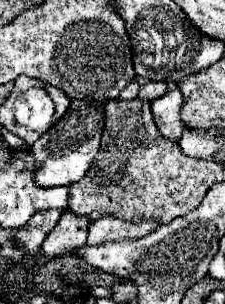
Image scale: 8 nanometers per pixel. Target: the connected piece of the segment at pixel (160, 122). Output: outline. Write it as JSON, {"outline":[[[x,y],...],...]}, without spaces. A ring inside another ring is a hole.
{"outline":[[[176,87],[170,89],[166,95],[162,95],[160,99],[152,101],[156,127],[170,141],[178,141],[184,131],[184,123],[180,119],[180,105],[182,105],[182,93]]]}

